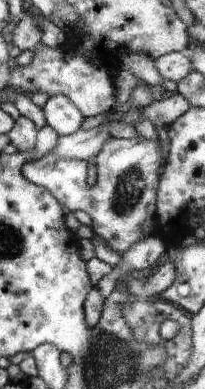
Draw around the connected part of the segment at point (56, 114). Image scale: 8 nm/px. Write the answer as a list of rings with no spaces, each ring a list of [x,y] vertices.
[[[52,96],[42,108],[48,126],[60,137],[76,133],[84,122],[84,116],[78,108],[64,96]]]

